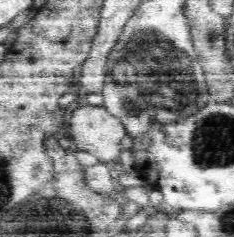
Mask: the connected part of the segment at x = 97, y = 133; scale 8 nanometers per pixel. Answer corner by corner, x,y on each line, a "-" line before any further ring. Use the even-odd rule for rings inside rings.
78,105
72,113
68,130
76,148
96,155
100,162
115,162
124,150
121,140
126,137
126,127
104,105

